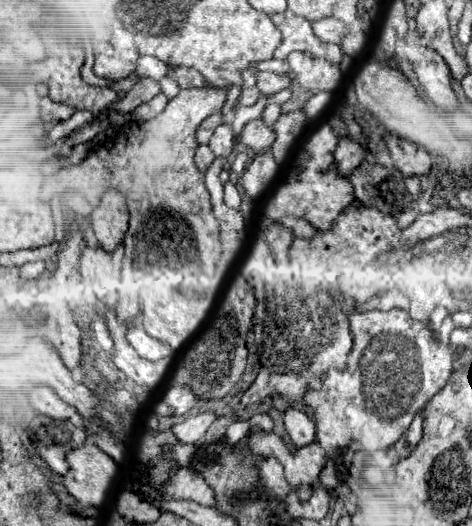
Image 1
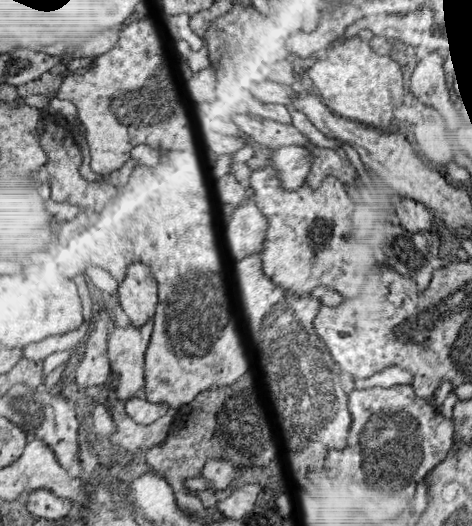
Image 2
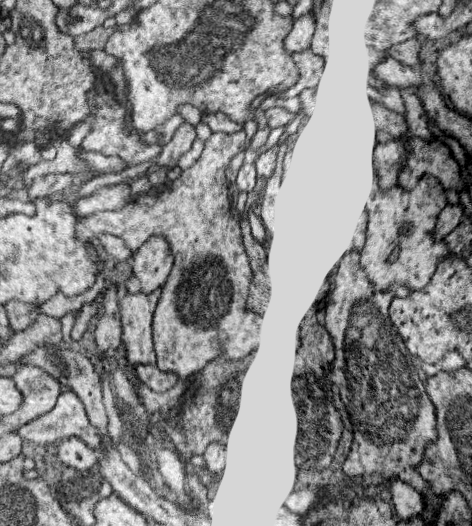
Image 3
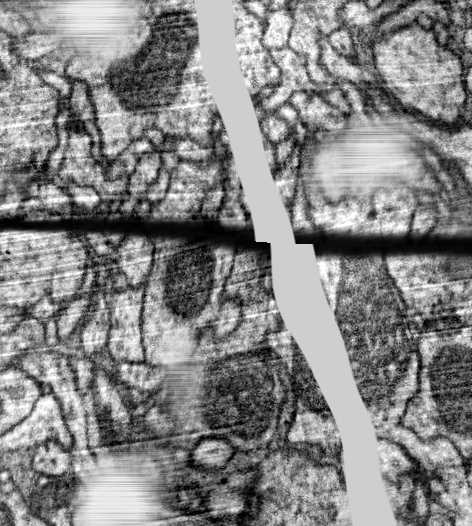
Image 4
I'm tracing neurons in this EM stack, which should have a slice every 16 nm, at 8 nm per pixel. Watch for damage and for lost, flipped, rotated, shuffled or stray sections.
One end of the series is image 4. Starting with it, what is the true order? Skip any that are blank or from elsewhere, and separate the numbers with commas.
4, 3, 2, 1

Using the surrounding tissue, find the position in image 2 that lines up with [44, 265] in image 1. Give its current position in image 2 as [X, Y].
[69, 353]

